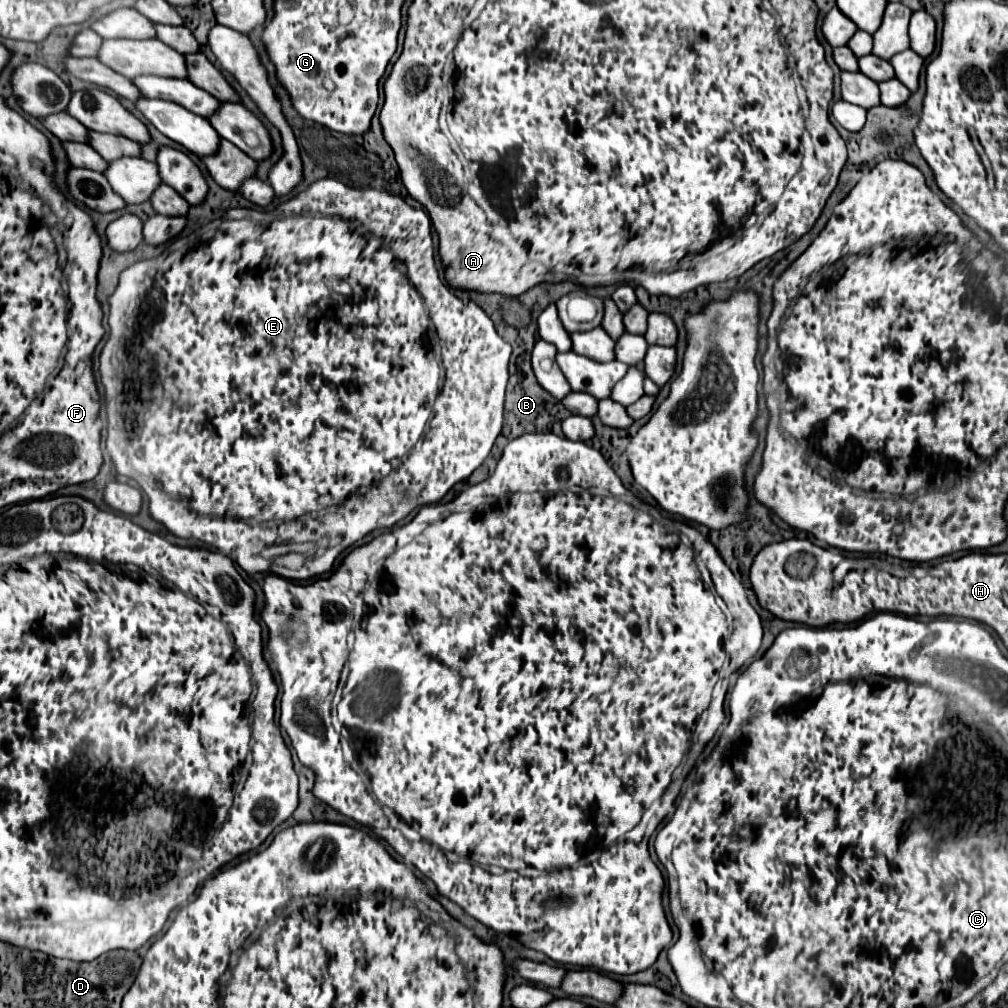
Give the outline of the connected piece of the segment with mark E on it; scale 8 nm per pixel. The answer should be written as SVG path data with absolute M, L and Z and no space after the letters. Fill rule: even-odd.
M320 179L320 181L312 183L308 187L308 191L296 195L288 203L304 203L304 213L290 211L292 205L288 205L288 207L282 205L276 213L276 219L274 219L268 213L254 213L254 211L246 213L246 209L236 209L238 211L236 219L220 219L220 221L214 221L214 223L198 229L196 233L192 233L188 237L176 239L168 247L166 257L162 255L158 259L138 261L132 267L124 269L122 275L120 275L120 283L118 283L116 291L108 299L110 301L110 317L108 317L110 339L108 339L108 343L106 343L106 347L102 349L102 355L100 355L100 375L102 375L102 383L104 383L104 389L106 389L106 401L108 401L108 407L106 407L106 411L108 411L108 441L106 441L106 445L108 445L108 453L114 461L114 465L116 465L116 471L118 471L116 480L131 487L136 487L142 495L148 496L149 512L152 513L152 517L156 521L164 523L174 535L178 535L182 539L198 539L202 543L208 543L208 545L216 547L218 551L228 555L234 563L238 563L246 573L278 573L284 579L310 579L310 577L318 577L318 575L330 571L334 559L344 549L352 547L356 541L366 537L370 531L388 529L388 527L396 525L400 519L404 519L416 507L440 501L452 489L452 485L456 485L458 481L464 481L474 469L478 469L482 465L482 461L488 457L488 453L490 453L496 437L500 435L500 429L502 429L504 393L506 393L506 383L508 383L508 359L512 355L512 347L510 347L510 343L506 343L496 333L490 317L474 301L464 303L438 277L438 269L436 269L436 261L434 261L430 217L422 209L412 209L400 197L390 195L386 191L352 189L352 187L346 187L344 183L340 183L336 179ZM438 363L444 367L442 389L438 387L438 377L440 377L440 365ZM136 441L138 441L138 457L132 457L130 453L132 453L132 447L134 447ZM284 551L302 553L306 557L302 567L300 569L288 569L282 563L278 563L276 559L280 555L284 555Z

